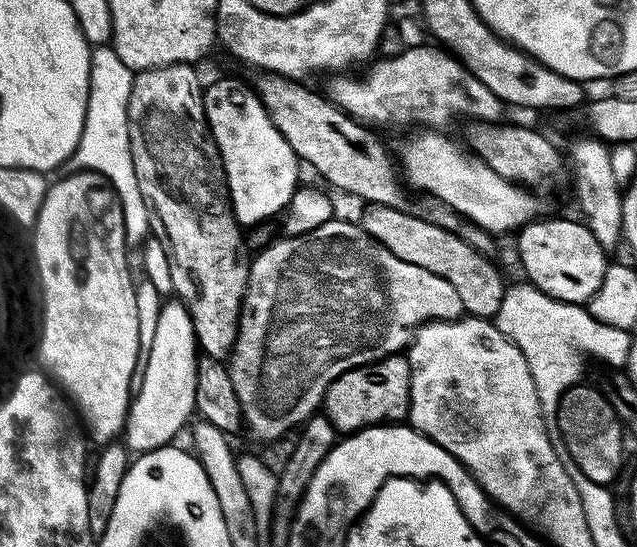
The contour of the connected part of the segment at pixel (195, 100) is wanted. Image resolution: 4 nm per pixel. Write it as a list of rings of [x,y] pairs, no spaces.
[[[174,63],[168,67],[158,67],[148,71],[140,71],[135,75],[133,89],[129,93],[129,145],[131,146],[131,156],[133,157],[133,169],[137,177],[137,185],[141,197],[147,202],[148,208],[154,219],[154,234],[159,234],[163,244],[163,250],[167,252],[167,260],[171,263],[170,290],[176,291],[178,298],[186,305],[191,312],[191,319],[195,322],[195,334],[198,342],[208,351],[210,358],[215,361],[223,361],[228,358],[229,352],[235,346],[235,338],[239,332],[239,312],[241,310],[241,300],[247,292],[247,273],[249,270],[248,256],[243,256],[243,235],[241,224],[235,217],[235,212],[231,210],[231,196],[227,190],[227,174],[223,172],[223,158],[219,156],[217,145],[213,141],[211,131],[207,128],[207,114],[203,108],[204,84],[199,84],[199,75],[196,68],[190,63]]]

